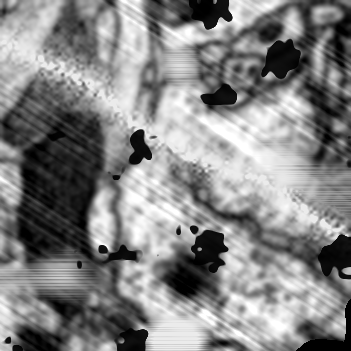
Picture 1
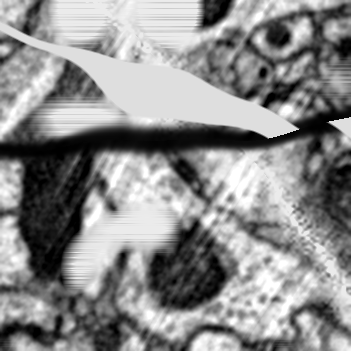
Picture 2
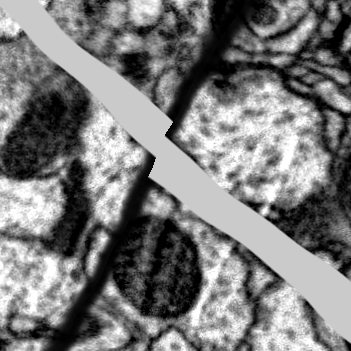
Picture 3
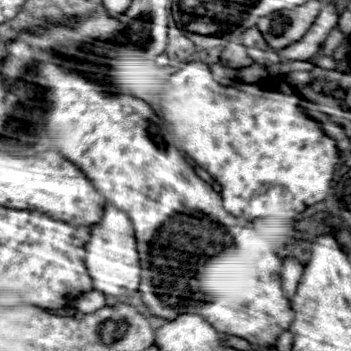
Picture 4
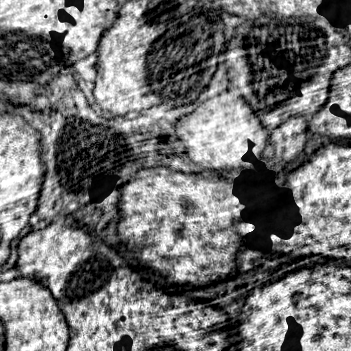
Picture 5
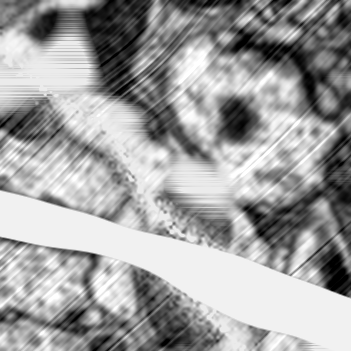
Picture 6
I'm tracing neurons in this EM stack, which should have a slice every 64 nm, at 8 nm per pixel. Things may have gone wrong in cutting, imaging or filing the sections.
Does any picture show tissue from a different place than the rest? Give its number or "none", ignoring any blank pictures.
5

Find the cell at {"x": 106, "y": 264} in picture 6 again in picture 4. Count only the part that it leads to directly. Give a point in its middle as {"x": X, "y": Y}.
{"x": 112, "y": 259}

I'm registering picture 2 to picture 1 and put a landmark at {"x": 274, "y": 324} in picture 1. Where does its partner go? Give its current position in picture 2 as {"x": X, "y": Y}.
{"x": 270, "y": 313}

